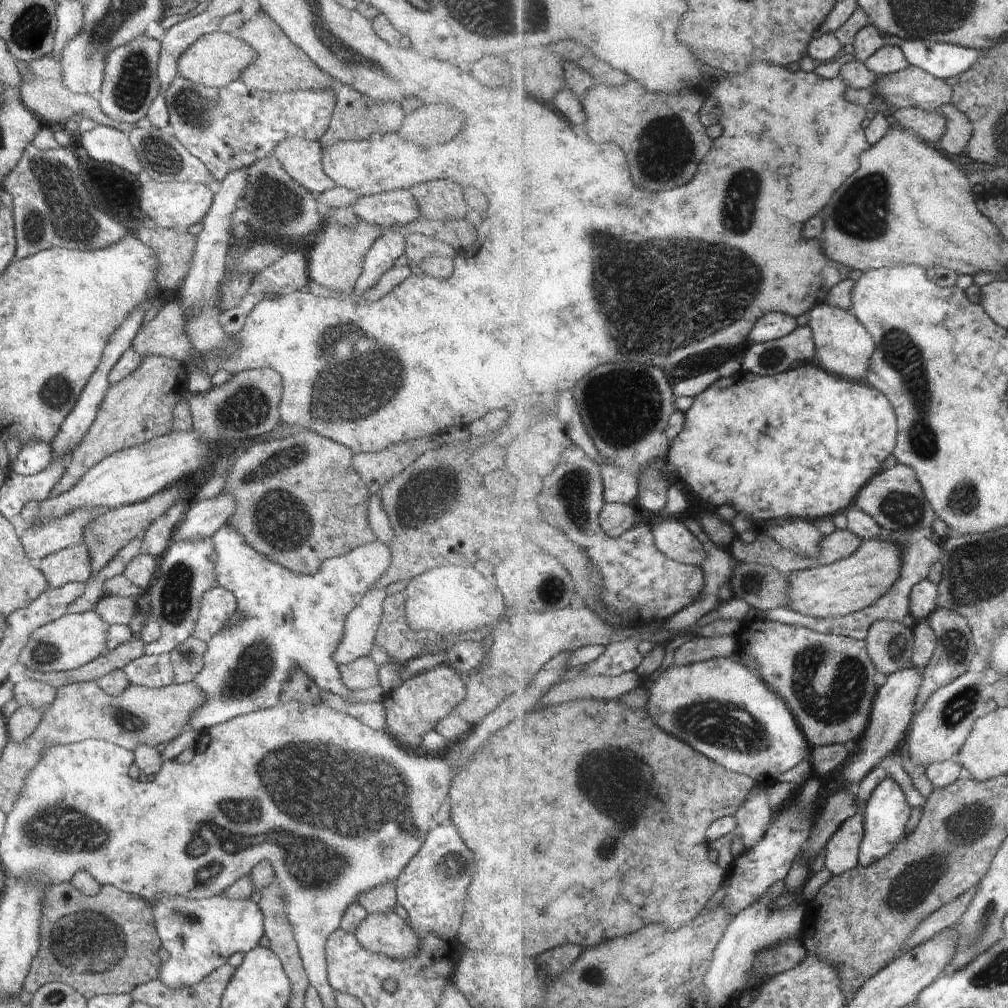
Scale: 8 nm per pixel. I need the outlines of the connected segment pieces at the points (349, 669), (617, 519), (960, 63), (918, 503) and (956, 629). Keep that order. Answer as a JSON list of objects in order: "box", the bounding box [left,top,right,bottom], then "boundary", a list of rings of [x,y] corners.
[{"box":[337,656,379,692],"boundary":[[[371,656],[361,657],[349,664],[337,666],[342,683],[351,692],[373,690],[379,685],[377,666]]]},{"box":[601,503,637,538],"boundary":[[[607,503],[601,514],[604,532],[610,538],[622,538],[634,530],[637,505]]]},{"box":[901,39,988,81],"boundary":[[[906,39],[901,42],[901,47],[912,65],[947,81],[974,68],[974,64],[980,62],[982,56],[988,52],[988,49],[979,50],[926,39]]]},{"box":[855,463,939,534],"boundary":[[[903,463],[874,476],[874,480],[864,490],[860,490],[855,506],[873,516],[884,529],[901,531],[903,534],[932,528],[936,524],[936,518],[939,517],[934,510],[934,505],[928,500],[926,489],[918,478],[917,470]]]},{"box":[916,607,979,716],"boundary":[[[939,607],[931,614],[929,620],[939,636],[939,647],[930,664],[924,668],[924,682],[917,698],[916,716],[935,692],[966,675],[970,671],[970,666],[972,666],[976,654],[979,654],[979,648],[975,644],[973,628],[966,616],[951,608]]]}]

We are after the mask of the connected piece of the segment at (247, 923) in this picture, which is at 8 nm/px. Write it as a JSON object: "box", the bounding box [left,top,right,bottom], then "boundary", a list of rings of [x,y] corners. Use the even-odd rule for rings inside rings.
{"box":[151,894,264,988],"boundary":[[[160,894],[151,905],[155,928],[160,938],[161,946],[165,948],[170,958],[161,965],[159,979],[169,988],[179,988],[194,985],[209,976],[215,969],[225,966],[234,954],[246,954],[259,947],[264,936],[263,915],[256,903],[250,900],[228,900],[228,898],[204,897],[184,898],[178,894]]]}

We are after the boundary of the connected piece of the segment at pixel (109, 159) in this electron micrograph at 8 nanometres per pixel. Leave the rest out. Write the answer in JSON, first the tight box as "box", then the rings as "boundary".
{"box":[74,125,143,176],"boundary":[[[98,125],[93,130],[78,135],[74,138],[74,143],[86,150],[93,160],[124,168],[126,172],[136,176],[143,171],[128,134],[114,128]]]}

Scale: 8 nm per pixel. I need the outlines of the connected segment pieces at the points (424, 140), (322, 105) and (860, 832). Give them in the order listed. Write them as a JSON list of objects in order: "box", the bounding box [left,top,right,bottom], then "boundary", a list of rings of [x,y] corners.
[{"box":[398,104,464,146],"boundary":[[[442,104],[422,106],[416,112],[406,115],[403,126],[398,130],[406,140],[414,140],[422,146],[444,144],[458,136],[464,128],[464,114],[456,108],[446,108]]]},{"box":[163,76,336,182],"boundary":[[[177,76],[174,81],[168,86],[168,89],[164,90],[163,98],[166,107],[169,111],[170,121],[169,130],[172,132],[173,136],[180,142],[180,145],[188,150],[193,156],[196,156],[198,160],[210,170],[210,173],[215,177],[218,182],[222,182],[226,179],[226,176],[233,171],[239,169],[248,169],[254,162],[266,159],[268,156],[272,155],[273,151],[279,143],[287,140],[291,137],[297,137],[300,139],[307,139],[312,141],[320,141],[322,136],[327,132],[328,126],[330,125],[330,120],[335,108],[336,98],[334,97],[334,90],[330,93],[327,91],[304,91],[304,92],[292,92],[292,93],[268,93],[267,91],[258,91],[257,89],[251,89],[246,87],[241,81],[235,81],[228,84],[226,87],[213,88],[204,87],[200,84],[193,84],[190,80],[185,79],[182,76]]]},{"box":[826,814,867,875],"boundary":[[[857,814],[847,820],[826,846],[826,866],[834,874],[844,875],[859,866],[861,844],[865,842],[867,816]]]}]

